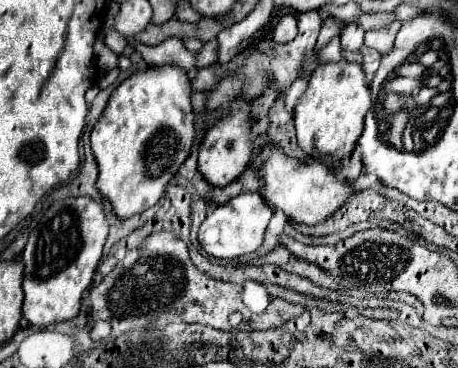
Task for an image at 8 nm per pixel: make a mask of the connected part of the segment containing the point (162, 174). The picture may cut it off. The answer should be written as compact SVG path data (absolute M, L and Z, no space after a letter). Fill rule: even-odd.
M172 63L136 71L126 81L122 81L116 87L116 91L112 91L104 113L92 129L90 145L100 169L96 187L112 203L112 209L120 219L144 213L146 209L156 205L168 181L178 173L180 165L188 159L194 141L194 113L190 97L192 85L186 71Z

